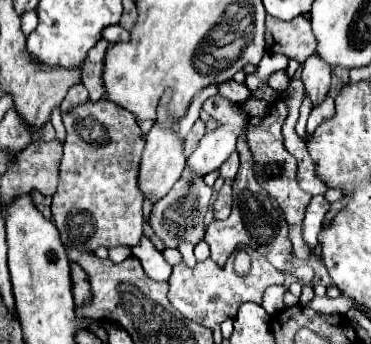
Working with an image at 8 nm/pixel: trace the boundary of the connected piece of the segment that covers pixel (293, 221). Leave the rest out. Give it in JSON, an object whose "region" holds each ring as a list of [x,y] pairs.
{"region":[[[278,98],[276,102],[270,104],[268,114],[262,118],[262,122],[254,128],[248,130],[248,144],[254,156],[254,172],[256,172],[256,180],[258,184],[270,192],[270,196],[278,202],[278,206],[282,208],[286,222],[290,226],[290,240],[294,244],[294,256],[298,260],[308,260],[312,256],[312,248],[304,242],[302,236],[302,222],[304,222],[304,214],[306,214],[306,206],[310,204],[312,196],[308,192],[304,192],[298,182],[296,182],[296,170],[298,170],[298,162],[296,158],[284,148],[282,142],[282,124],[288,116],[288,106],[284,102],[284,98]]]}

